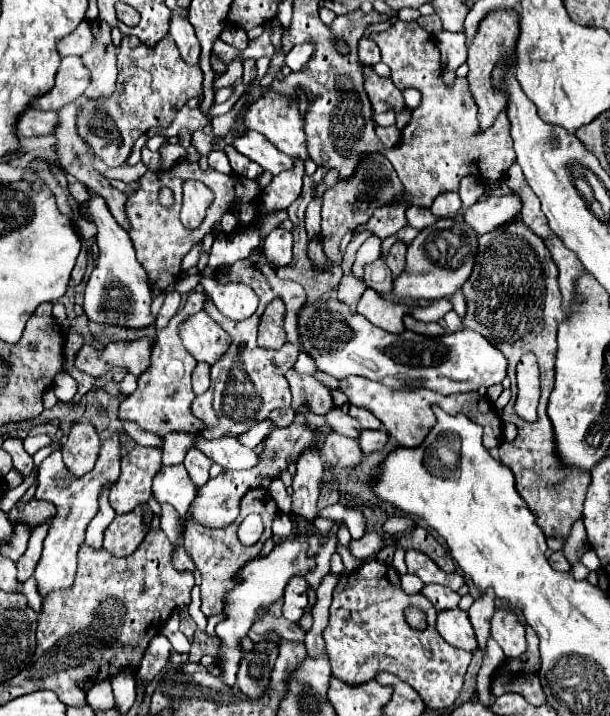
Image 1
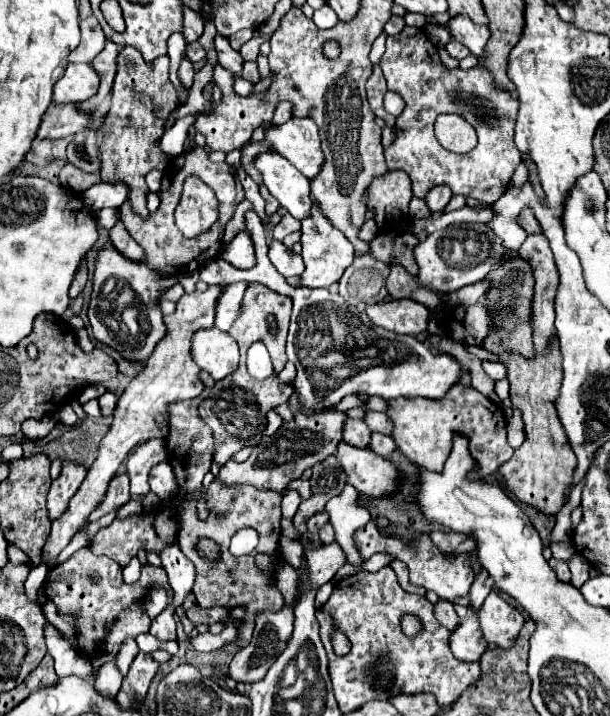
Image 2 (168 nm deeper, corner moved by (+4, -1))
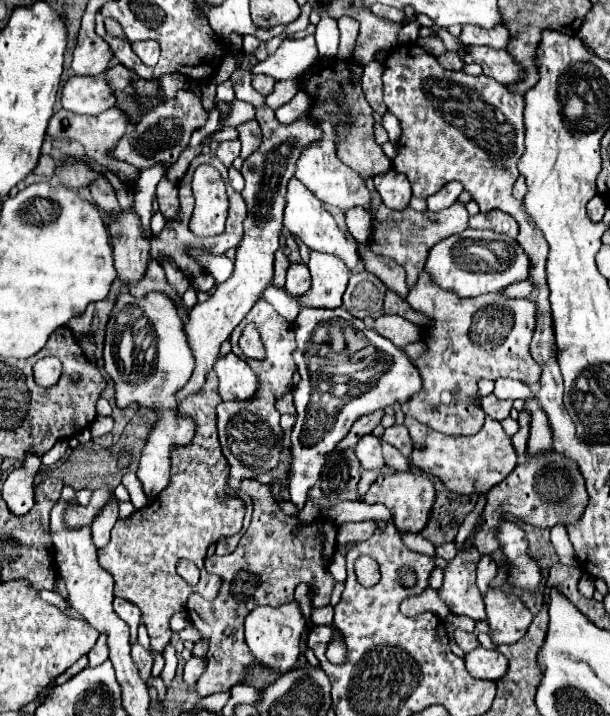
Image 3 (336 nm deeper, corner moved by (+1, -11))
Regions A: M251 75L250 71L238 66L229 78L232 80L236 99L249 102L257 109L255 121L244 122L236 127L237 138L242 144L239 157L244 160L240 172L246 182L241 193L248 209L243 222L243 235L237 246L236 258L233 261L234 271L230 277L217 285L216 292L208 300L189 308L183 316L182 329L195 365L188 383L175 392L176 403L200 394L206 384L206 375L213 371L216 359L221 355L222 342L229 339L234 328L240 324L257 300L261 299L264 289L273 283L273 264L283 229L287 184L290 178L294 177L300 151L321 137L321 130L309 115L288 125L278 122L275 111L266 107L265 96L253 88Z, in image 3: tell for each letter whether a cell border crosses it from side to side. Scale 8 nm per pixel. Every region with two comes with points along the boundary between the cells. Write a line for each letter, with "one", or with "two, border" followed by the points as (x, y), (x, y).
A: two, border (255, 121), (259, 125), (262, 139), (255, 150), (244, 160)

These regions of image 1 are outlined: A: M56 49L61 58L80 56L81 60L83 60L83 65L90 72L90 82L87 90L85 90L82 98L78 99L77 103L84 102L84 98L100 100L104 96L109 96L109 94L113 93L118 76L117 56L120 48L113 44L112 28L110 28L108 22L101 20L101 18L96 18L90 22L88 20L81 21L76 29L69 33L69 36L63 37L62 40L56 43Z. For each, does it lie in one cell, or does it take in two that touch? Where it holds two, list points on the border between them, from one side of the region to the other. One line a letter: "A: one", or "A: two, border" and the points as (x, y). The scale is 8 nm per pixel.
A: two, border (89, 22), (93, 39), (91, 46), (80, 56)

